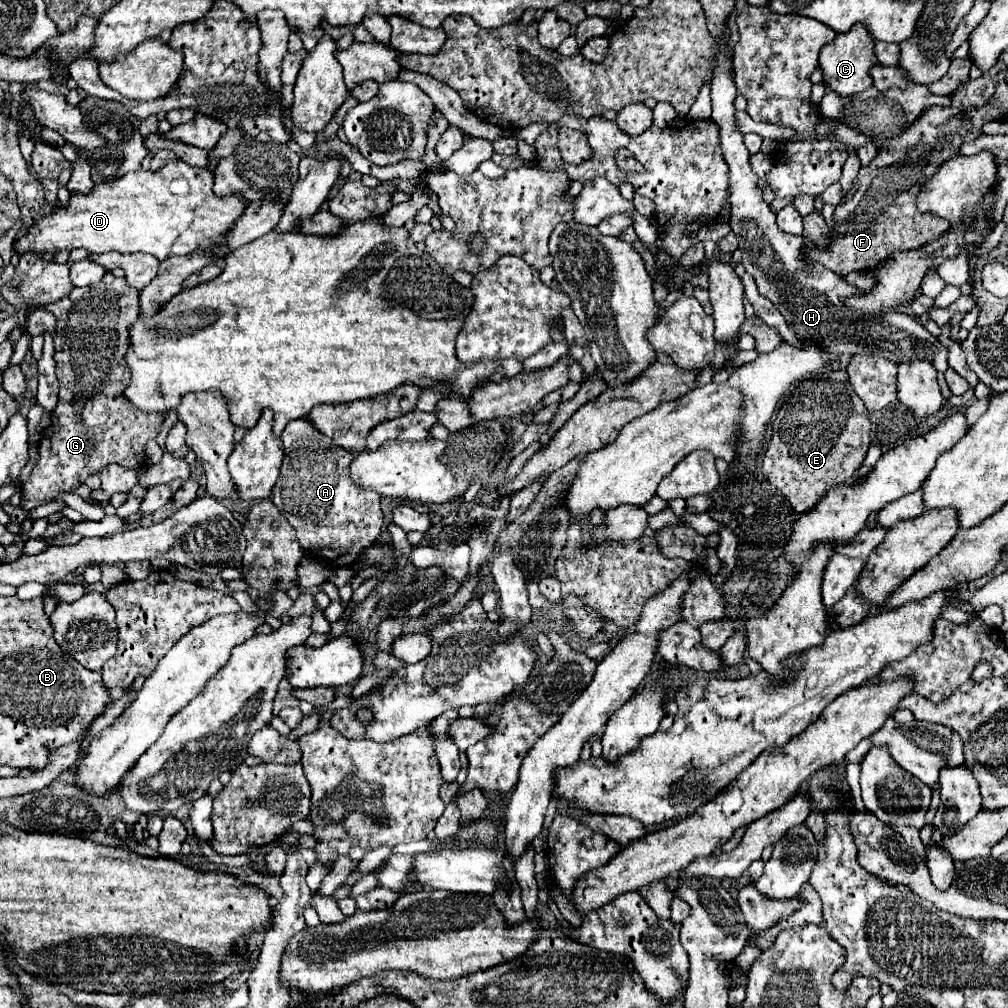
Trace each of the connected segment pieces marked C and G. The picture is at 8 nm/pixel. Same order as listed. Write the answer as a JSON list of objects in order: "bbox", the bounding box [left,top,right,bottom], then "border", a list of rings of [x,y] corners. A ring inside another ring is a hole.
[{"bbox":[818,24,878,96],"border":[[[854,24],[848,32],[838,34],[832,42],[828,42],[820,50],[818,66],[824,74],[824,84],[842,96],[852,96],[852,94],[864,92],[868,86],[872,86],[870,68],[878,62],[872,48],[874,48],[874,40],[862,24]]]},{"bbox":[20,272,162,511],"border":[[[108,272],[98,284],[82,292],[70,292],[64,300],[46,308],[58,320],[54,362],[60,394],[52,424],[42,432],[38,444],[36,468],[20,486],[21,507],[27,511],[56,500],[62,492],[74,492],[88,476],[98,474],[112,462],[140,470],[146,460],[144,446],[158,436],[162,426],[160,414],[140,412],[124,396],[124,388],[130,384],[124,356],[130,350],[128,330],[138,320],[138,290]]]}]

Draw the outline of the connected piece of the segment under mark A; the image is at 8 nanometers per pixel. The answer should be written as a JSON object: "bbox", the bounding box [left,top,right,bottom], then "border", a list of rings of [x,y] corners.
{"bbox":[272,420,382,568],"border":[[[292,420],[284,432],[284,464],[272,492],[272,502],[294,526],[302,550],[320,556],[334,568],[352,566],[382,532],[380,496],[356,488],[350,478],[352,454],[320,434],[308,420]]]}

